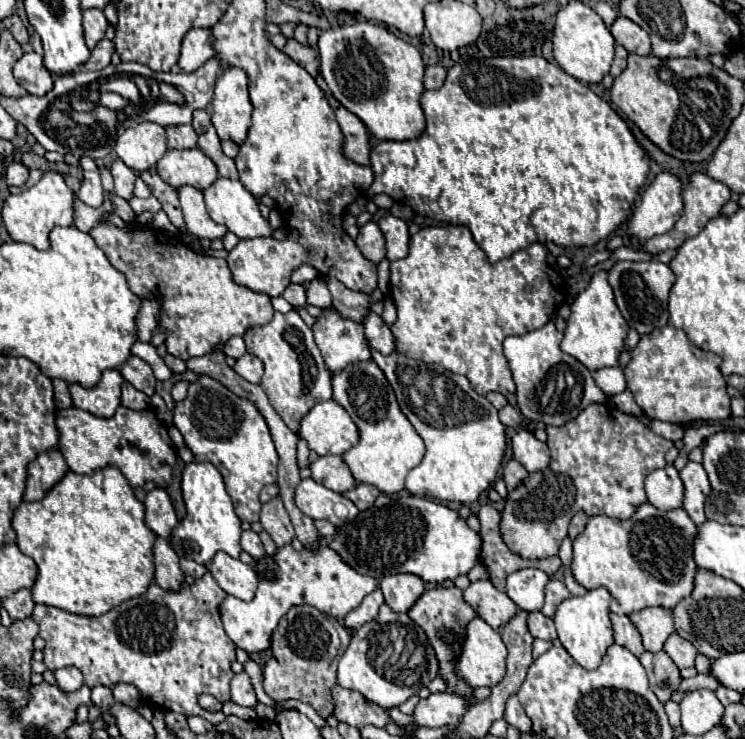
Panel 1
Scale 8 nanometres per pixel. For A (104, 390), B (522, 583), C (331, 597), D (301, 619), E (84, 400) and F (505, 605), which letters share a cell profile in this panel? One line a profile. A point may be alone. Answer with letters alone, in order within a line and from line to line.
A E
B
C
D
F

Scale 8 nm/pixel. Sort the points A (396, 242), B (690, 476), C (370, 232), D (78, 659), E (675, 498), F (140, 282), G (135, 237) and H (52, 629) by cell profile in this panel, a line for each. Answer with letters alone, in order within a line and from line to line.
A
B
C
D H
E
F G

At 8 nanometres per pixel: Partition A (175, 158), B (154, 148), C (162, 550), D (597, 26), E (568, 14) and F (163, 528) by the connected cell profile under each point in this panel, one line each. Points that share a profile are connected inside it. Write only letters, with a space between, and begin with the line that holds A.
A
B
C
D E
F

